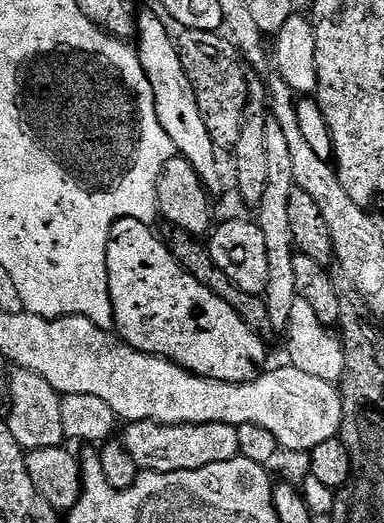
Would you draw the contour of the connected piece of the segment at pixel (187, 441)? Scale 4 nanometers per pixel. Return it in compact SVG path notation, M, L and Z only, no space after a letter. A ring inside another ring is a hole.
M145 419L126 423L124 429L126 432L120 435L120 442L128 449L128 453L132 453L132 461L136 461L142 471L191 471L241 456L238 428L227 423L153 423Z

